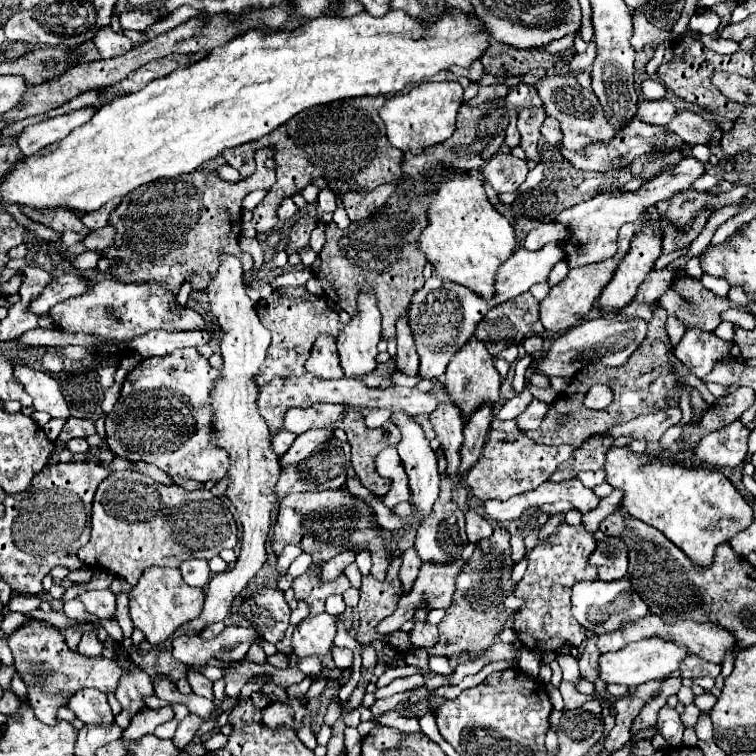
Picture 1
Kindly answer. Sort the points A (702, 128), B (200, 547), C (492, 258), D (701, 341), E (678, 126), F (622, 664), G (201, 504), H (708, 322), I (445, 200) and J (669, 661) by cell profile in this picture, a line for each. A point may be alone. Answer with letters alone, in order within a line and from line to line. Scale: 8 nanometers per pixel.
A E
B G
C I
D
F J
H

